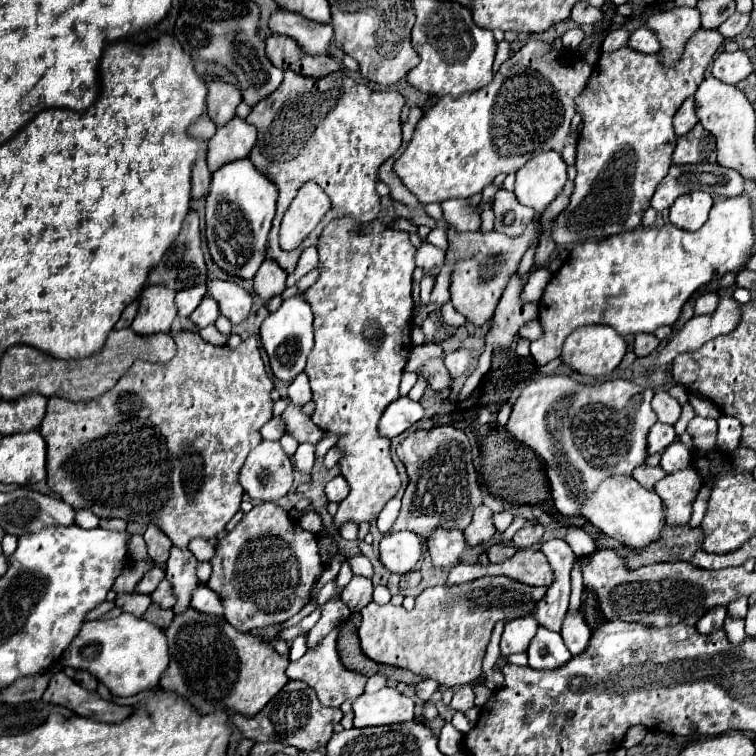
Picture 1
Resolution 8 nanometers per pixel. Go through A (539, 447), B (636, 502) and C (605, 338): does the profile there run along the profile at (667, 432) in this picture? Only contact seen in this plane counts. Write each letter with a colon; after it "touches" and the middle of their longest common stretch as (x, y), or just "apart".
A: touches (647, 438)
B: apart
C: apart

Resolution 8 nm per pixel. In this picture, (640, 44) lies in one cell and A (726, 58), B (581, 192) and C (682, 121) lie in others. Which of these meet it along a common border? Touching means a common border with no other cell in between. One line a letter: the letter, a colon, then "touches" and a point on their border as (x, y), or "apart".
A: apart
B: touches (641, 51)
C: apart

